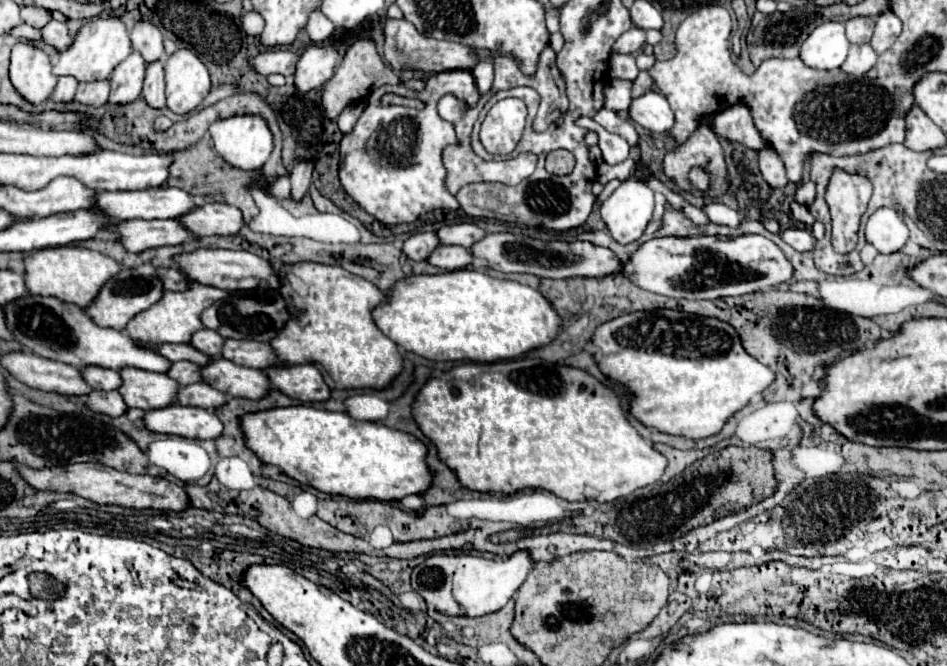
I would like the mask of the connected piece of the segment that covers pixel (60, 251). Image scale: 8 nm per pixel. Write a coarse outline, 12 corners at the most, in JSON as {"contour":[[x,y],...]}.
{"contour":[[58,246],[24,258],[30,294],[84,308],[120,264]]}

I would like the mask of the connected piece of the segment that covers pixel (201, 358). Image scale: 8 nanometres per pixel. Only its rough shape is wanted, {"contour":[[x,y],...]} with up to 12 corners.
{"contour":[[158,344],[156,352],[170,362],[190,360],[198,366],[210,356],[190,344]]}

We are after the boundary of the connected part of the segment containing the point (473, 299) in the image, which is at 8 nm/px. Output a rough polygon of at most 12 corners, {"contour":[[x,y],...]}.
{"contour":[[406,276],[372,310],[428,360],[512,360],[554,340],[534,288]]}

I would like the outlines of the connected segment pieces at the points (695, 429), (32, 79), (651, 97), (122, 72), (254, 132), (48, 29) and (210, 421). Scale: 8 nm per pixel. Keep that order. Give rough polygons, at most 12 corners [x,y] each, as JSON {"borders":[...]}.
{"borders":[[[622,314],[590,344],[644,426],[698,440],[774,382],[730,324]],[[34,42],[12,48],[10,82],[32,104],[58,76]],[[648,92],[630,118],[650,132],[668,132],[676,118],[668,100]],[[132,52],[114,68],[108,102],[134,102],[142,92],[144,58]],[[260,114],[210,126],[216,152],[242,170],[264,166],[274,134]],[[50,20],[40,28],[42,40],[66,50],[72,40],[66,24]],[[172,404],[144,412],[150,432],[192,440],[222,434],[212,410]]]}

